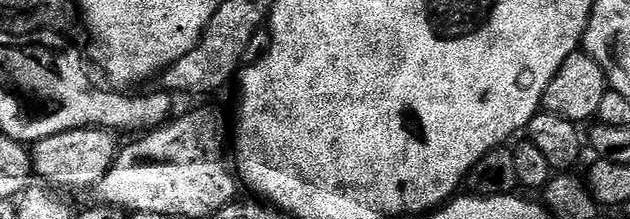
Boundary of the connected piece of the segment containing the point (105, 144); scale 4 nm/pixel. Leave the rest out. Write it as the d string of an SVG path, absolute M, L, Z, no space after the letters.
M101 127L70 129L66 133L51 135L31 148L33 172L37 176L41 175L44 178L41 180L48 185L95 188L96 184L102 181L102 177L106 177L116 159L116 139L117 136L113 132L104 131Z

